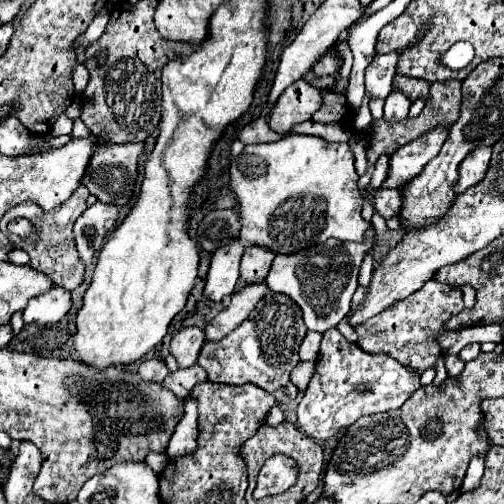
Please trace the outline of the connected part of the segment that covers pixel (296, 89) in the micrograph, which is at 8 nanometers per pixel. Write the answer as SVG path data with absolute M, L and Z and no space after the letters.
M306 80L288 86L270 112L270 128L278 134L290 132L296 124L312 118L322 106L322 90L312 88Z

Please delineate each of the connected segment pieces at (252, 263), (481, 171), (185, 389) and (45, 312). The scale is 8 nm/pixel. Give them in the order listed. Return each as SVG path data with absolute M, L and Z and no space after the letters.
M248 248L242 256L240 264L240 282L242 284L260 284L274 260L274 252L268 252L266 248Z
M476 148L474 152L470 152L466 156L466 160L460 164L458 172L460 172L460 178L458 182L452 186L452 190L456 194L462 194L464 190L468 190L470 186L476 186L488 172L488 164L490 164L490 154L492 150L490 148Z
M194 364L190 368L184 368L184 370L178 370L174 374L168 374L162 382L164 388L168 388L170 392L174 392L178 398L186 398L190 394L190 390L198 384L198 382L204 382L206 380L206 372L202 366Z
M52 288L50 292L36 296L28 302L24 310L24 322L36 324L56 324L70 310L70 292L66 288Z

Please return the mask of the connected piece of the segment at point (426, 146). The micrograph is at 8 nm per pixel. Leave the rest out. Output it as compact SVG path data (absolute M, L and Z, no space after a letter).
M436 126L424 136L400 146L390 158L390 172L384 186L400 188L404 182L412 180L432 158L438 156L446 138L448 138L448 128Z

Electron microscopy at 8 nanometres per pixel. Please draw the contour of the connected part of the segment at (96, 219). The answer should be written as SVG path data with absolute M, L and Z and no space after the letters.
M96 202L88 206L74 224L74 240L78 254L86 266L90 266L96 252L100 252L106 234L118 220L118 208L112 204Z

